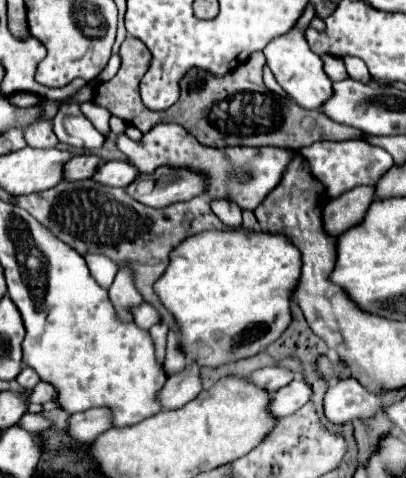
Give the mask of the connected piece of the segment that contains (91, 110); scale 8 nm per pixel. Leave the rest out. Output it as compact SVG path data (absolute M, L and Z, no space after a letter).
M87 102L87 104L81 106L81 110L85 112L85 116L91 120L91 124L93 124L103 136L107 136L107 134L111 132L111 128L109 128L109 118L111 118L111 114L109 114L105 108L99 108L99 106L95 106L93 102Z

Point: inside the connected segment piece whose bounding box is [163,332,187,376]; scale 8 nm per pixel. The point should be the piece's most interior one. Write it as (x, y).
(174, 363)

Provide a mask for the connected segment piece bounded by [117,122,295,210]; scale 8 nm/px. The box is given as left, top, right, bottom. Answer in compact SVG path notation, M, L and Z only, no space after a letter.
M157 124L153 126L139 142L133 142L125 134L119 136L117 148L127 156L127 160L141 172L155 172L159 166L171 168L187 168L195 174L201 174L205 180L205 192L211 200L233 200L241 210L255 210L263 198L281 182L289 162L293 160L293 152L289 148L277 146L225 146L225 148L209 148L199 144L192 134L187 134L179 124Z

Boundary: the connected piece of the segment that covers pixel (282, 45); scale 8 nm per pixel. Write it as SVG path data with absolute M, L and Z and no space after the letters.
M293 28L287 34L277 36L275 40L271 40L271 44L267 44L267 48L265 48L265 58L267 58L267 64L269 64L275 80L279 82L279 86L299 106L311 108L311 110L319 110L331 98L331 94L333 94L333 82L325 74L321 56L317 56L315 52L311 52L311 48L307 46L307 40L305 40L303 32L299 32L299 30Z

